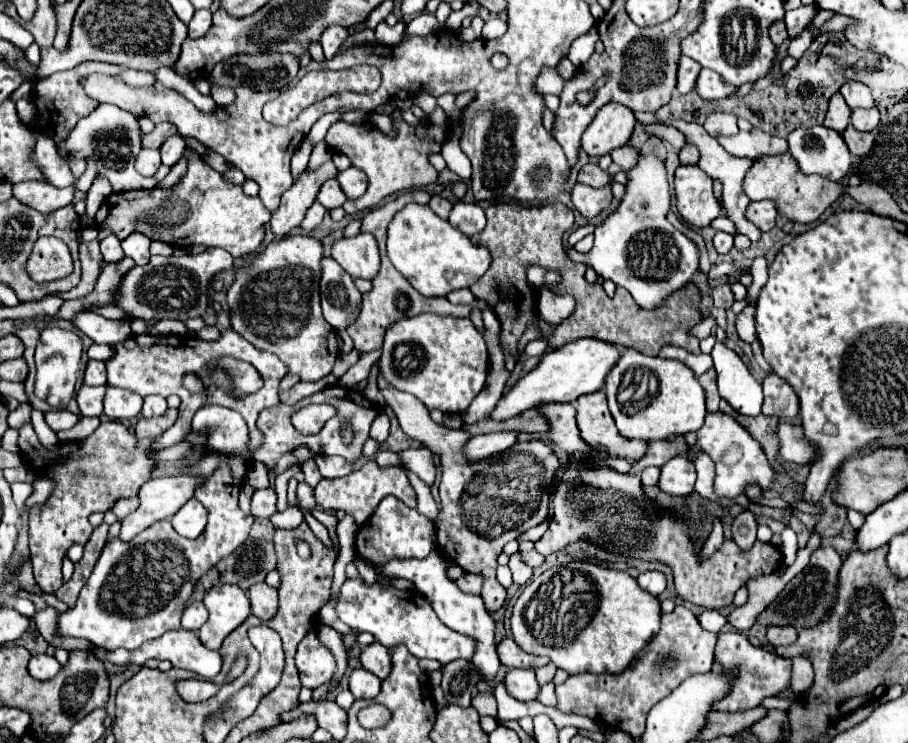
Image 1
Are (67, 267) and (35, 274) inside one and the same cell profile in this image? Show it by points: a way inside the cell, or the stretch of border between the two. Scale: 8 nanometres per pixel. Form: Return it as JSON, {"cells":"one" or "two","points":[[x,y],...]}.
{"cells":"one","points":[[51,274]]}

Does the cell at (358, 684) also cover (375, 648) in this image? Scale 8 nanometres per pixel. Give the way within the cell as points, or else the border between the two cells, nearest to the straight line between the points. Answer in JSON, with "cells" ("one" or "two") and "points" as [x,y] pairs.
{"cells":"two","points":[[362,667],[365,668],[367,671],[373,673],[373,675],[376,675],[381,680]]}

